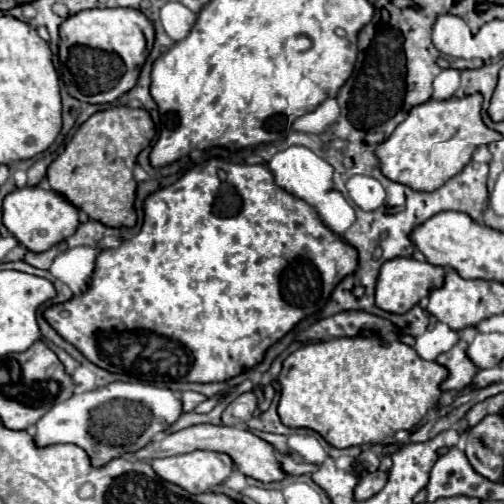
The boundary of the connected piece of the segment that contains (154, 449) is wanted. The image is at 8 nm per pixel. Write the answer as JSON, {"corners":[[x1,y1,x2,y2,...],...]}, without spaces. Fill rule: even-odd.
{"corners":[[194,425,188,429,182,429,178,433,168,433,156,441,150,443,150,447,144,447,142,451,138,451,140,459,148,459,148,457,172,457,172,455,186,455,192,451,220,451,226,453,234,459,236,469,252,479,258,479,262,483,272,483,272,481,282,481,288,477,288,473,282,469,282,463,278,461,280,453,274,449,274,445,270,445,268,441,260,439,258,435,254,435,252,431,244,429,244,427,224,427,224,425]]}

